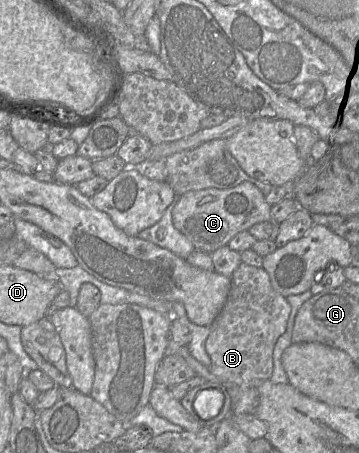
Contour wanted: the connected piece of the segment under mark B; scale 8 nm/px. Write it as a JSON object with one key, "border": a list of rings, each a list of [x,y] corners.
{"border":[[[241,262],[231,276],[227,301],[210,325],[210,333],[205,342],[206,352],[211,359],[211,373],[223,383],[238,386],[257,386],[260,382],[269,380],[274,369],[273,349],[278,338],[286,331],[290,312],[287,299],[274,290],[266,270]]]}

